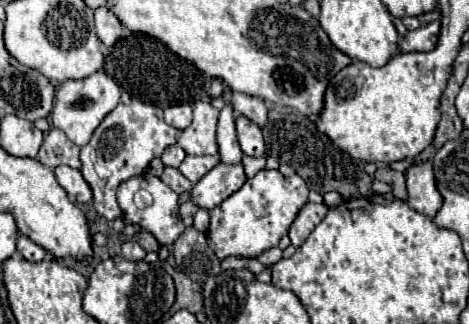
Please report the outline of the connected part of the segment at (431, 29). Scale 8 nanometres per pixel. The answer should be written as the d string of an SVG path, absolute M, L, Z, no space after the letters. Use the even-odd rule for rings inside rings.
M432 21L426 27L408 31L400 39L398 47L400 47L400 51L430 51L430 49L434 49L434 45L438 41L438 31L440 31L440 23Z

